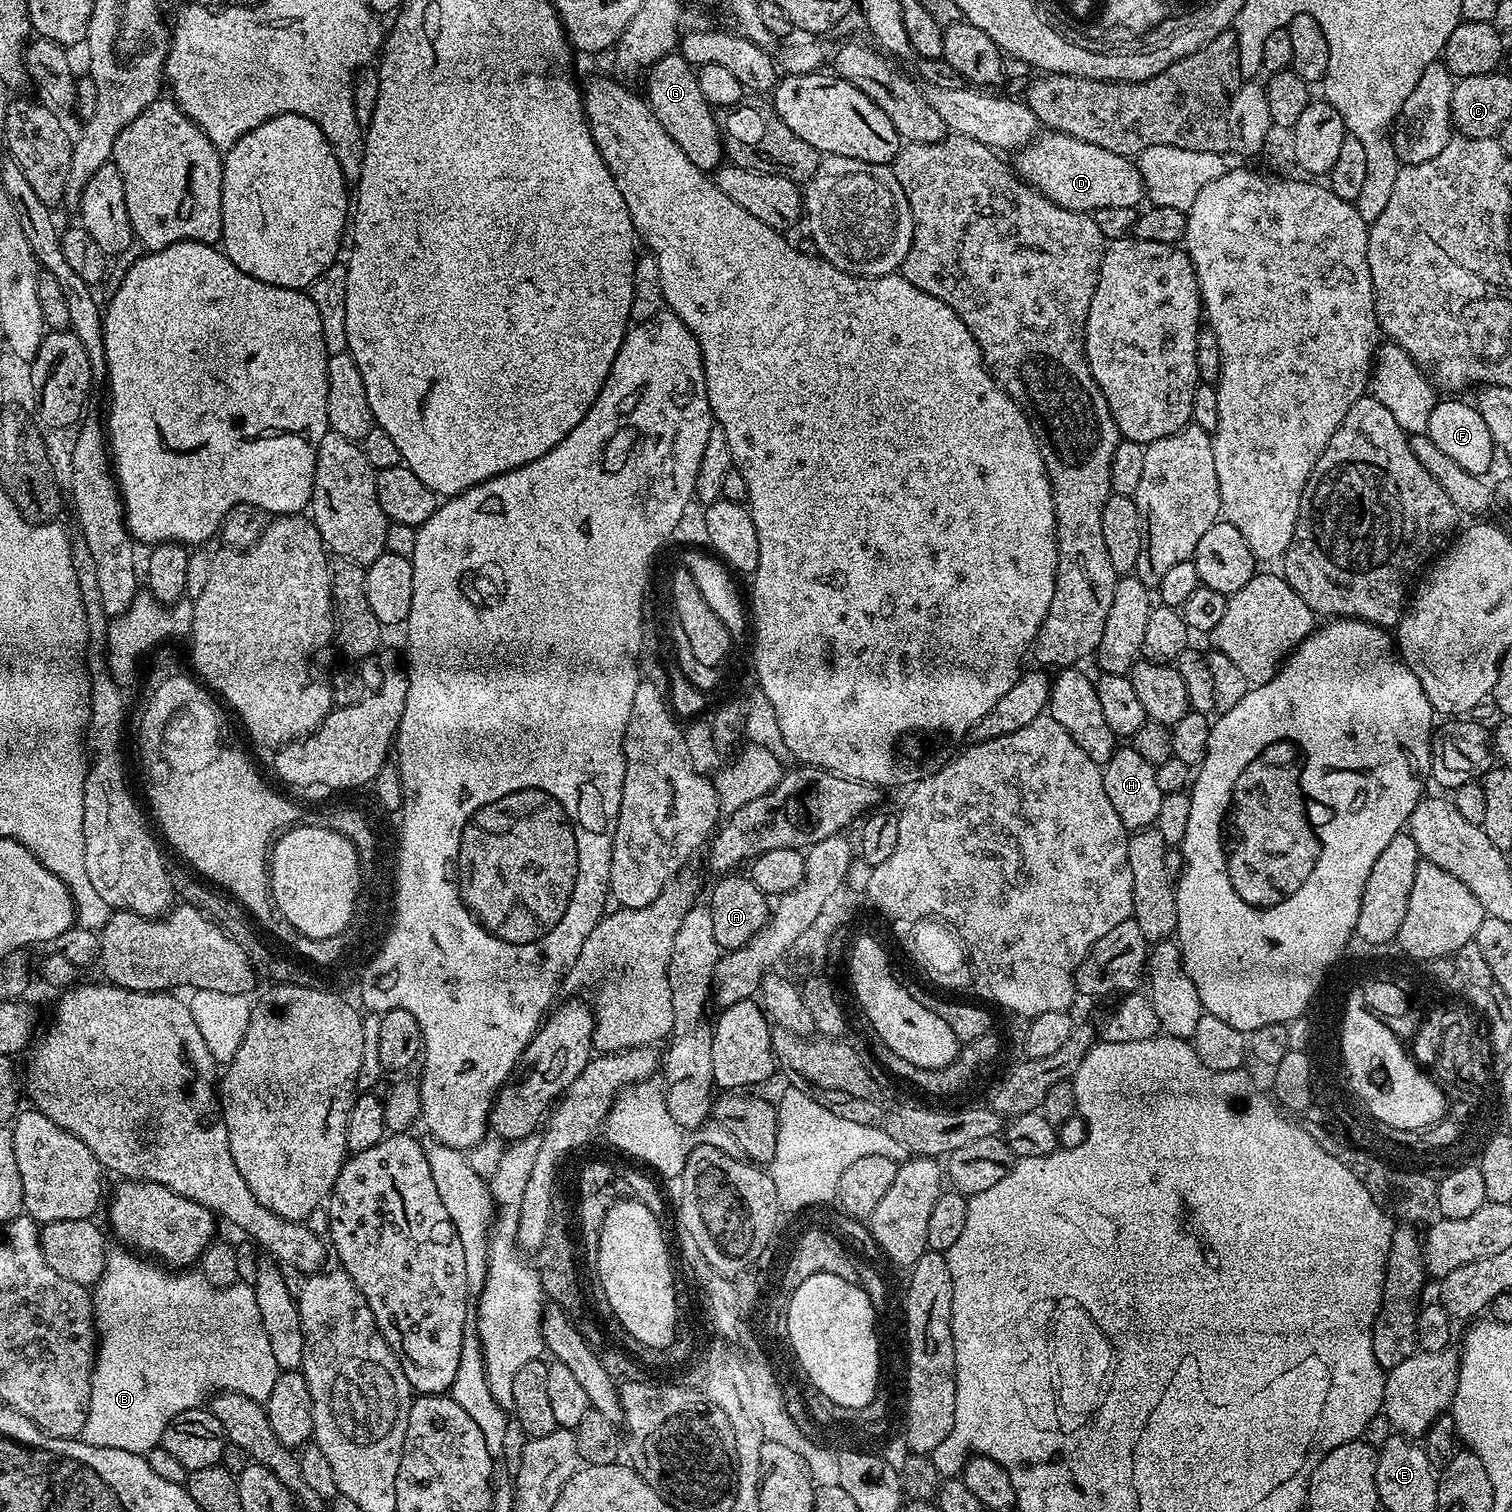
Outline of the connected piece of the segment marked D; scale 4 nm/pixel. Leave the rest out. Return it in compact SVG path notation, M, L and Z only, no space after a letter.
M1041 131L1015 156L1014 171L1021 180L1066 210L1091 214L1102 206L1136 208L1139 200L1143 201L1146 196L1139 167L1129 157L1102 150L1102 146L1082 142L1070 134Z

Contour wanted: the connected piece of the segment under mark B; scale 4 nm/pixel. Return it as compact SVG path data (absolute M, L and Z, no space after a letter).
M115 1247L108 1248L108 1261L104 1267L104 1273L91 1293L92 1315L100 1341L96 1349L96 1362L92 1366L92 1389L88 1403L88 1417L82 1433L84 1443L99 1448L113 1448L114 1450L146 1454L163 1441L166 1426L175 1416L191 1408L201 1407L205 1403L206 1397L213 1391L212 1387L216 1387L216 1390L237 1392L251 1400L267 1401L270 1390L274 1390L274 1382L281 1374L281 1368L274 1360L270 1343L267 1342L266 1330L263 1329L263 1323L259 1316L258 1303L255 1302L253 1285L248 1282L237 1282L229 1285L228 1288L216 1288L199 1270L169 1270L167 1267L157 1266L155 1263L141 1258L127 1247Z

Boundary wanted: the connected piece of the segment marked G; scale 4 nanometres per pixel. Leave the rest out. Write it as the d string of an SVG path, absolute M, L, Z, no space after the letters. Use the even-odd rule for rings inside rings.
M669 54L647 69L647 76L646 99L658 122L662 122L662 130L666 130L666 134L678 142L678 150L682 150L682 154L686 154L686 158L690 158L698 170L715 173L726 156L722 128L712 105L706 102L706 98L702 98L696 68L684 56Z

